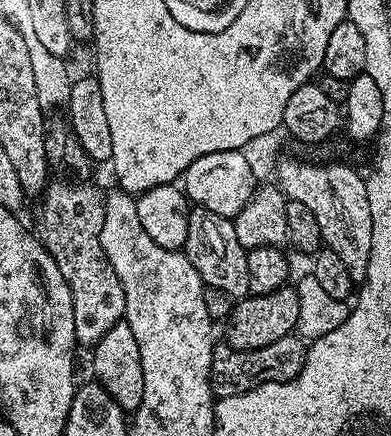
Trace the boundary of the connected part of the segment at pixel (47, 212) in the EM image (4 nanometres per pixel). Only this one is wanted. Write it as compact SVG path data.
M53 179L48 182L37 206L35 236L53 256L59 271L63 271L63 279L71 291L75 339L78 346L95 346L125 316L121 280L115 275L112 263L105 258L101 246L101 232L105 226L103 193L93 183Z

